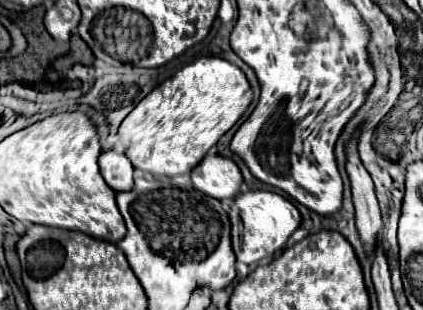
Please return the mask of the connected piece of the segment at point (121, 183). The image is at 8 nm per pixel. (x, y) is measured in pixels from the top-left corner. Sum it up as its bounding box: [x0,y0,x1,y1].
[98,152,132,192]

